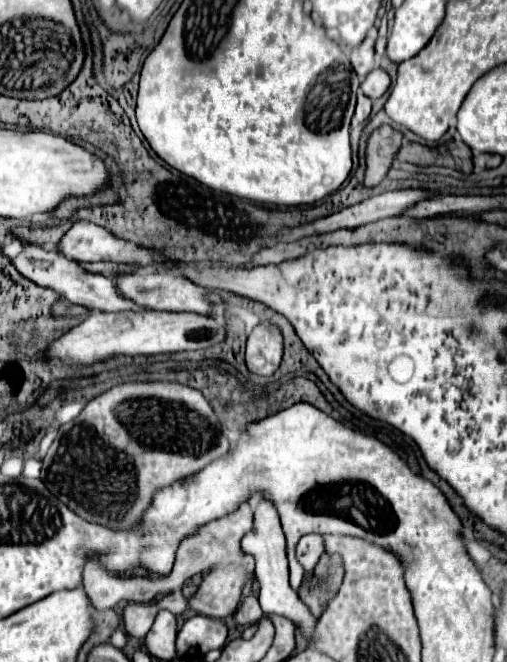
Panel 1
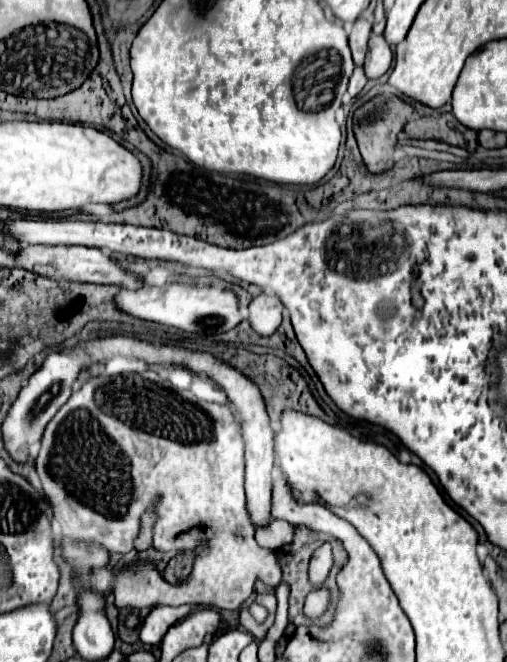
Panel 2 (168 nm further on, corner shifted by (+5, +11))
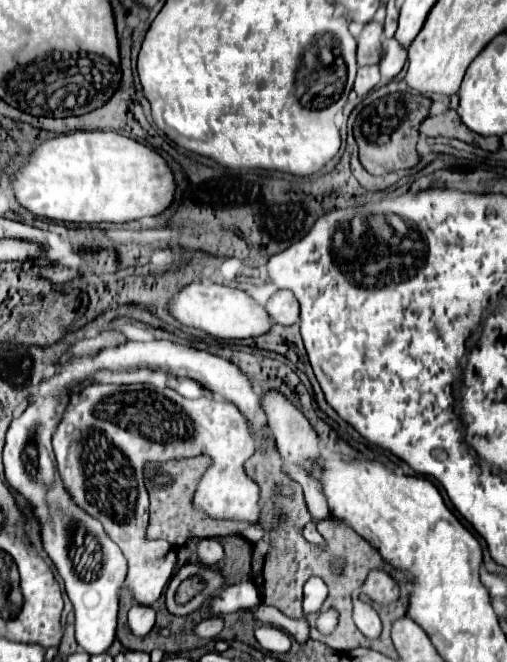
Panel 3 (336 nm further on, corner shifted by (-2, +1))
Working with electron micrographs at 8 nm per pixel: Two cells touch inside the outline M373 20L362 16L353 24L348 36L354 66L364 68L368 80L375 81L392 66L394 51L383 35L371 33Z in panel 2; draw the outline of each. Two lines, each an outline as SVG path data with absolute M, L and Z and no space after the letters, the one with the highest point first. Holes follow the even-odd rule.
M362 16L358 18L353 24L352 30L348 36L349 48L351 48L354 66L363 67L364 58L366 58L366 52L368 51L368 41L370 39L371 25L373 20Z
M371 35L368 41L368 51L364 58L364 74L368 80L375 81L383 76L392 66L394 51L389 47L383 35Z

